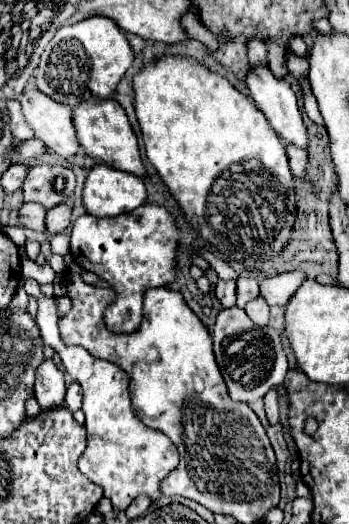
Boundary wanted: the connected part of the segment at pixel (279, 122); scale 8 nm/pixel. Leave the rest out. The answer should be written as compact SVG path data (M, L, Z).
M250 65L250 73L246 75L246 85L250 89L250 95L256 103L256 107L266 115L270 127L280 135L280 139L284 143L294 143L302 149L308 149L308 133L306 133L306 127L302 123L302 117L300 117L300 109L298 109L298 103L296 103L296 95L290 87L290 83L286 79L280 79L276 77L266 65Z

